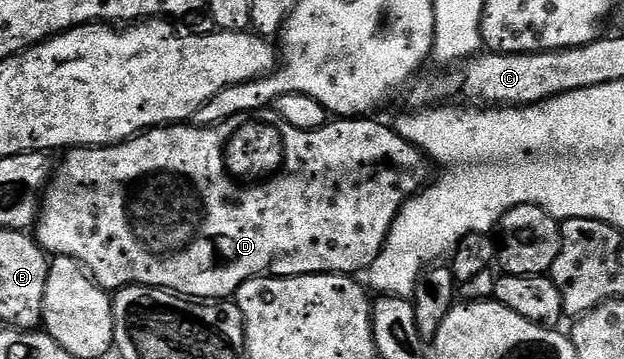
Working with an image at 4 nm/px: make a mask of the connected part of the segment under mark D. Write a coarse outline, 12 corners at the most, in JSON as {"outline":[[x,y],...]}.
{"outline":[[367,116],[286,122],[223,178],[215,126],[62,155],[34,237],[102,290],[227,300],[358,275],[428,181]]}

